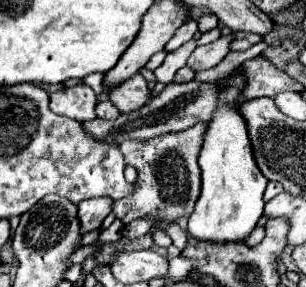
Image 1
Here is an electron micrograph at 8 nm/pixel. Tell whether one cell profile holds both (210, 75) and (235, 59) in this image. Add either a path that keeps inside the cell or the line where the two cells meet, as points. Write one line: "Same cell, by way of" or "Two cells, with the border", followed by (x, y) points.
Same cell, by way of (222, 69)

